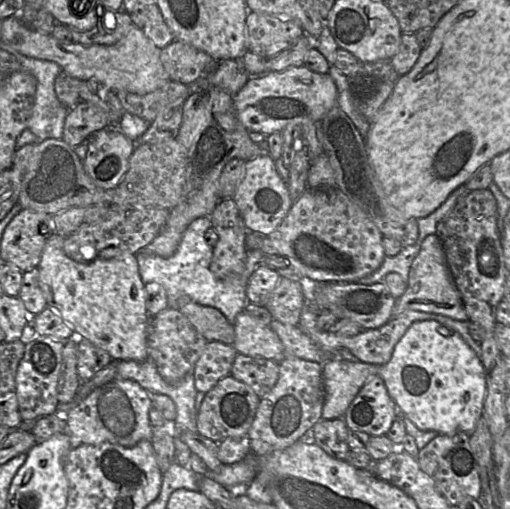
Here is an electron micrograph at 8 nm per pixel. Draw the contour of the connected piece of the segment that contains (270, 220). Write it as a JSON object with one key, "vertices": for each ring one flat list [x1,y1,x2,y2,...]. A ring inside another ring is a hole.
{"vertices":[[268,154,245,162,245,176,232,197,247,231,257,231,265,235,271,234,287,215,293,204,288,186,281,178]]}

